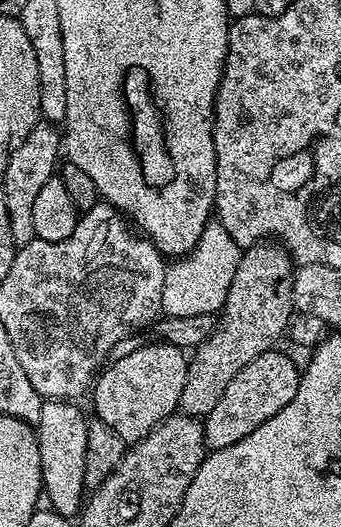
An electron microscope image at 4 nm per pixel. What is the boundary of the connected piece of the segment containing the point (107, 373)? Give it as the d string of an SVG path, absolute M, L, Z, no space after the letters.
M156 340L153 343L153 346L145 344L137 348L136 351L131 352L130 356L125 356L122 360L108 362L95 379L94 389L91 391L92 402L96 405L95 417L104 422L106 428L113 430L125 444L141 442L154 427L177 413L182 387L186 384L188 358L185 351L171 346L169 342Z

